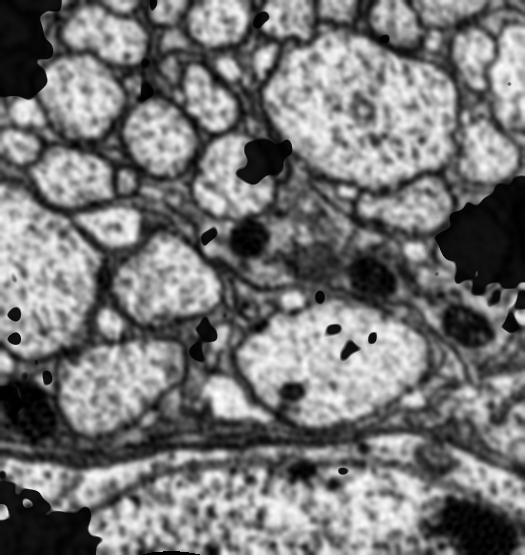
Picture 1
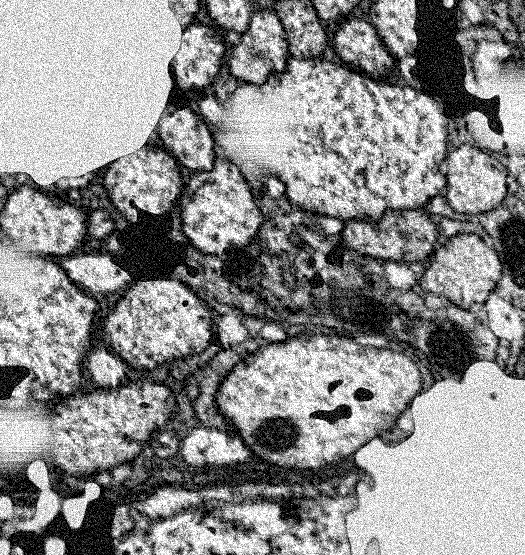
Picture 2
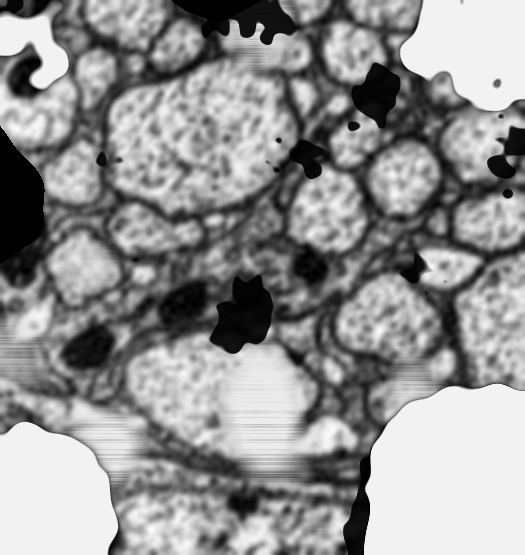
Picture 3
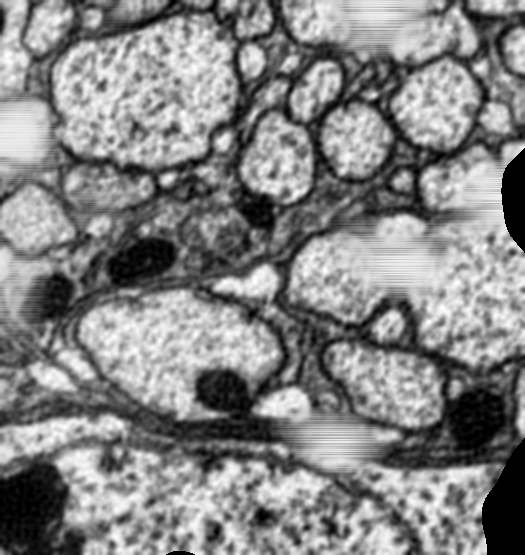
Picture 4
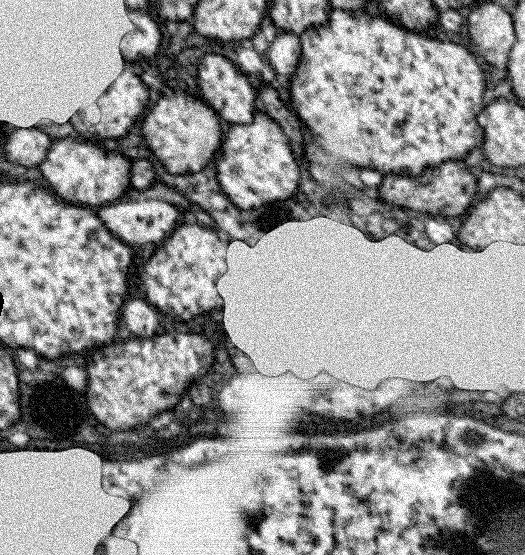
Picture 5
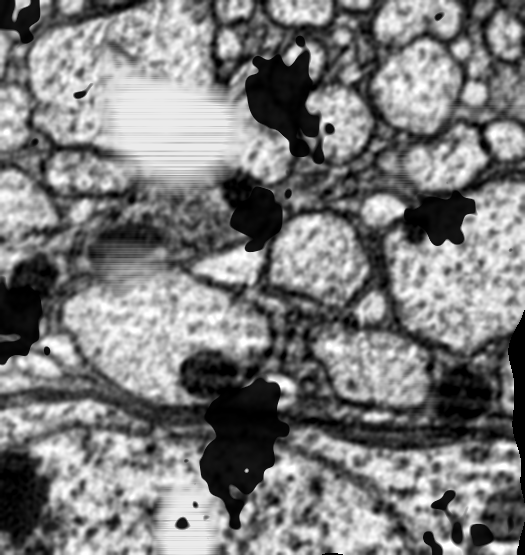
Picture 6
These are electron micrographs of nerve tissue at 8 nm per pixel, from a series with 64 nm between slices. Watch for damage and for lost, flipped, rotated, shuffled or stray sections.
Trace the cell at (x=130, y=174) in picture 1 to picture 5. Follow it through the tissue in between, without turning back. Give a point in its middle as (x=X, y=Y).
(x=143, y=173)

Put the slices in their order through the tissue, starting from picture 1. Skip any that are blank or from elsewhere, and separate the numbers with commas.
1, 3, 5, 2, 4, 6

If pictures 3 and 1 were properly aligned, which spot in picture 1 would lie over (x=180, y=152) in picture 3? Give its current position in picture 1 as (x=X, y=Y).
(x=383, y=125)

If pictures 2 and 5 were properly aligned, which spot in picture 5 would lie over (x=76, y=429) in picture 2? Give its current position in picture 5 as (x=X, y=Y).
(x=110, y=378)

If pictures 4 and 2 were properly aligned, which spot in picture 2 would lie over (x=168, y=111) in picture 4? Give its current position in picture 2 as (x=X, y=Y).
(x=330, y=158)

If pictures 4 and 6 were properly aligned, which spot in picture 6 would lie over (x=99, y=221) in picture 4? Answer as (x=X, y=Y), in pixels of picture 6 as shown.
(x=79, y=206)

